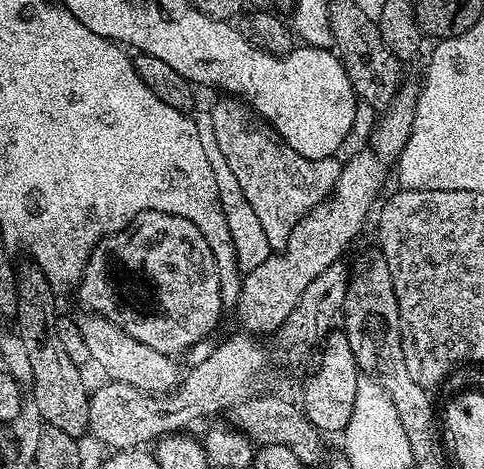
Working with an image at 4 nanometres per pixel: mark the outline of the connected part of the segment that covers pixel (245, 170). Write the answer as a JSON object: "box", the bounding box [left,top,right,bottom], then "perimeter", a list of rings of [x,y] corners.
{"box":[209,99,340,250],"perimeter":[[[223,99],[227,100],[219,100],[209,108],[217,144],[233,170],[242,193],[249,200],[249,205],[253,206],[253,211],[269,238],[269,246],[273,250],[282,250],[289,242],[289,234],[293,234],[303,216],[308,216],[334,193],[340,161],[335,156],[310,160],[297,154],[297,150],[288,146],[272,130],[271,125],[242,100]]]}

